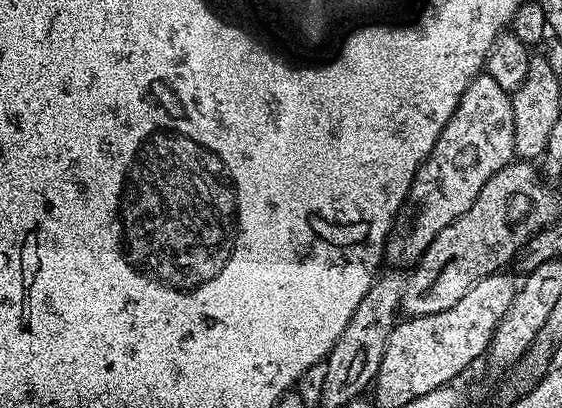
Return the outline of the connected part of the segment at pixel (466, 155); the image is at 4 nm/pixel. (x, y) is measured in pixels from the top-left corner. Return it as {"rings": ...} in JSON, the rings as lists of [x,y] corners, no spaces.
{"rings":[[[481,72],[469,82],[462,92],[446,128],[438,136],[434,148],[428,153],[427,160],[418,168],[412,181],[416,192],[422,196],[422,216],[416,230],[406,230],[406,208],[400,208],[402,216],[396,216],[398,226],[392,226],[384,245],[384,262],[392,266],[411,268],[419,262],[420,257],[430,248],[434,236],[446,228],[482,192],[482,184],[502,169],[507,162],[513,161],[514,146],[514,112],[509,91],[501,88],[494,76]]]}

